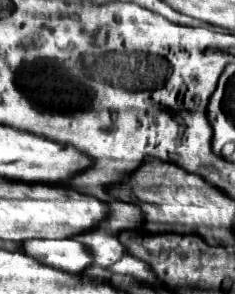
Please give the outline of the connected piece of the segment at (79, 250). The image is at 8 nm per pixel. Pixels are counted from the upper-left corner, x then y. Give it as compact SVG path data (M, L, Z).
M28 239L22 241L20 251L42 265L66 271L66 273L82 273L90 265L90 253L84 245L72 239Z

